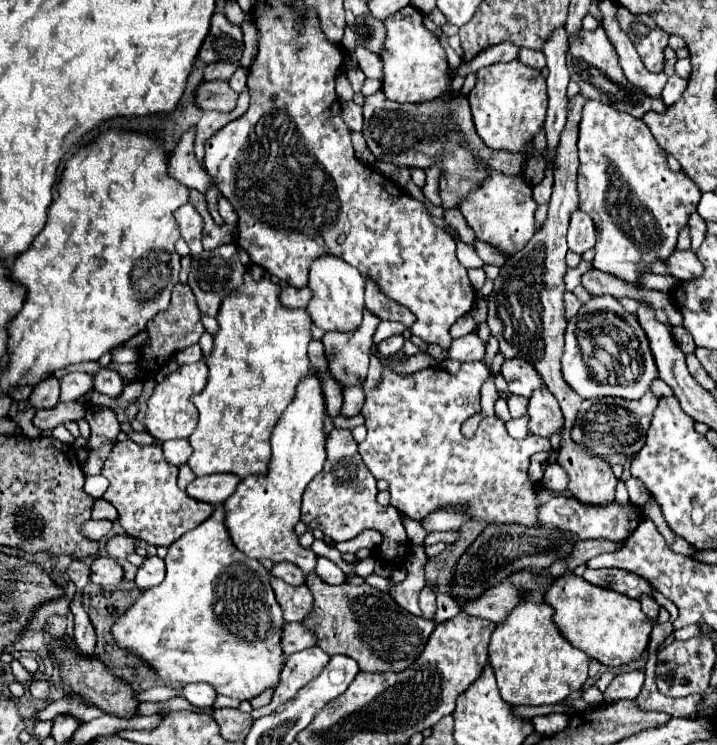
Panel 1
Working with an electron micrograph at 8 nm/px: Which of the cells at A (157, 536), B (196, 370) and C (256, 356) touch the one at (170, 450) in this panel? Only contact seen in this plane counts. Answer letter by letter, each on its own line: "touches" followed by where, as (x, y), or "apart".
A: touches (165, 458)
B: touches (173, 439)
C: touches (191, 450)

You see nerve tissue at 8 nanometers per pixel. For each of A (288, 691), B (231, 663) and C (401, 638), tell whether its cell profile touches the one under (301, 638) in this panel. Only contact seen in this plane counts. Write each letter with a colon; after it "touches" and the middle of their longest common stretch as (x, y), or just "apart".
A: touches (301, 650)
B: touches (280, 642)
C: touches (311, 631)

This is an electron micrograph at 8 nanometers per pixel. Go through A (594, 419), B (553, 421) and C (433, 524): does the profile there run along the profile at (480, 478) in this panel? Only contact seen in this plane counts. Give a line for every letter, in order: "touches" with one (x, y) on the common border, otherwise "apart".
A: apart
B: touches (539, 435)
C: touches (446, 509)

